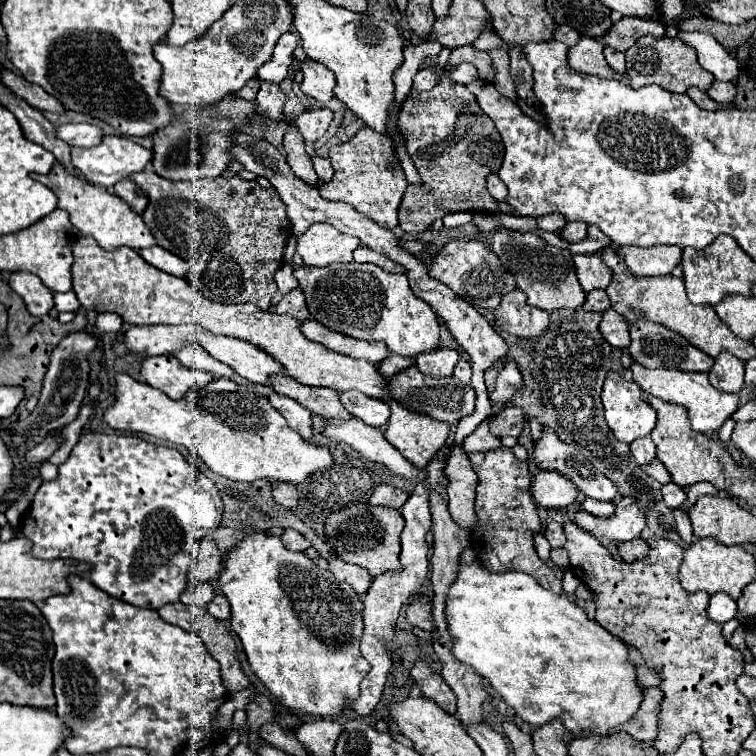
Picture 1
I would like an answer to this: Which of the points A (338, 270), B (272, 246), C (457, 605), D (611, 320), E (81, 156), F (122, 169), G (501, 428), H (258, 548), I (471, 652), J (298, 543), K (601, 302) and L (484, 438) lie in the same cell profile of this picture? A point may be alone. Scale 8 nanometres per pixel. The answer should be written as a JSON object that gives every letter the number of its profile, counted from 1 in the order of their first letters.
{"A":1,"B":2,"C":3,"D":4,"E":5,"F":5,"G":6,"H":7,"I":3,"J":8,"K":9,"L":10}

